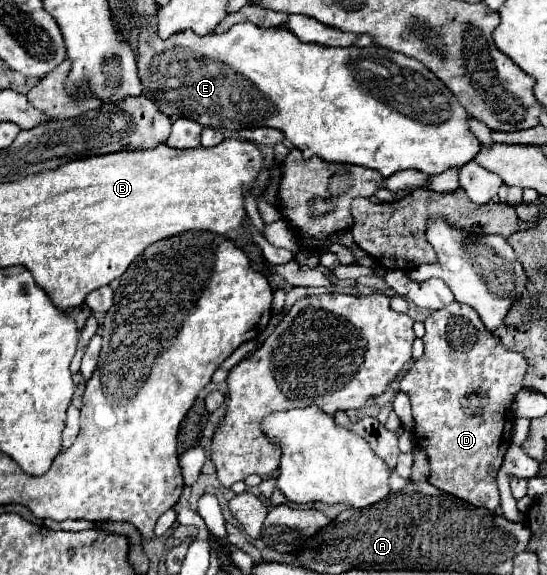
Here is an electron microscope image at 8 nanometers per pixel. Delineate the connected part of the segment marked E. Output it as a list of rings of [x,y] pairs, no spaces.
[[[146,22],[146,26],[140,26],[136,54],[138,54],[136,56],[138,76],[142,80],[142,96],[148,98],[148,100],[154,100],[154,106],[160,108],[160,112],[166,114],[168,118],[190,118],[190,120],[202,124],[204,128],[230,130],[230,132],[238,132],[242,128],[258,128],[258,126],[278,128],[304,154],[304,158],[320,156],[320,158],[324,158],[328,162],[360,164],[360,166],[378,170],[386,178],[392,176],[398,170],[408,170],[408,168],[414,168],[414,170],[420,170],[420,172],[424,172],[428,176],[434,176],[434,174],[440,174],[440,172],[444,172],[444,170],[448,170],[452,166],[456,166],[456,168],[464,166],[480,150],[478,138],[468,130],[466,110],[454,98],[454,94],[450,90],[446,90],[446,86],[426,66],[422,66],[418,60],[414,60],[410,56],[404,56],[404,54],[398,54],[398,52],[390,52],[390,50],[382,48],[380,44],[372,44],[368,48],[358,48],[358,46],[326,48],[326,46],[320,46],[320,44],[306,44],[306,42],[298,40],[298,36],[294,36],[292,32],[286,32],[286,28],[282,28],[282,26],[258,28],[252,22],[236,24],[228,32],[222,32],[222,34],[210,32],[206,36],[198,36],[194,32],[176,32],[168,40],[162,40],[156,34],[156,26],[152,22]]]

